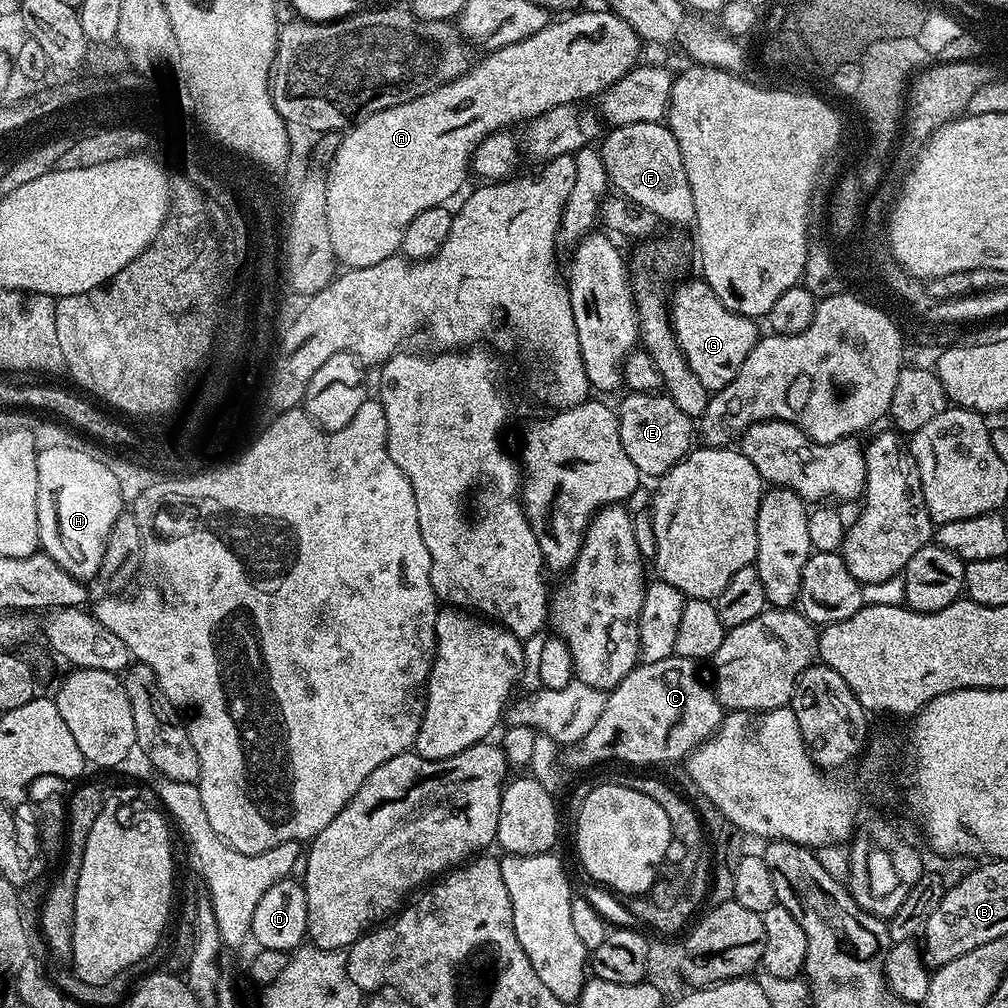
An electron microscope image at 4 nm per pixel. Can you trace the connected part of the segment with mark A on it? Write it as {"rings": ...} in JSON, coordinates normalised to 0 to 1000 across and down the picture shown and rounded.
{"rings":[[[598,10],[599,12],[575,12],[568,11],[561,20],[553,22],[545,22],[541,28],[534,30],[534,34],[526,34],[526,38],[522,38],[518,42],[510,42],[503,44],[497,48],[485,51],[484,56],[477,63],[469,63],[463,71],[460,71],[453,77],[436,85],[429,91],[419,93],[415,97],[411,97],[407,101],[399,101],[395,105],[387,105],[383,109],[379,109],[375,113],[367,113],[362,119],[358,119],[349,124],[340,132],[339,138],[334,142],[331,148],[331,154],[328,156],[329,171],[324,172],[325,191],[323,192],[323,204],[325,205],[325,223],[327,224],[327,240],[333,249],[333,257],[338,263],[345,266],[362,266],[363,264],[371,264],[375,260],[379,260],[385,254],[392,254],[397,250],[397,241],[403,232],[403,224],[407,224],[407,220],[411,220],[411,216],[419,208],[427,208],[443,203],[444,197],[455,188],[460,183],[460,178],[466,175],[466,164],[468,162],[468,152],[471,151],[482,136],[497,129],[507,128],[507,123],[519,124],[521,121],[529,119],[531,115],[542,113],[542,109],[550,109],[550,105],[558,105],[559,103],[571,103],[572,101],[583,101],[586,95],[599,92],[602,87],[609,85],[609,81],[613,81],[619,76],[624,69],[636,59],[635,47],[637,41],[635,36],[625,25],[617,18],[613,18],[606,10]]]}

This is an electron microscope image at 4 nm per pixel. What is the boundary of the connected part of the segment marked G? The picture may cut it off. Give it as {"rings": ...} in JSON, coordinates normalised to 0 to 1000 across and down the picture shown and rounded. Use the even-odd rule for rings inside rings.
{"rings":[[[696,276],[683,278],[671,286],[671,291],[665,294],[665,313],[667,315],[667,329],[675,341],[677,351],[692,371],[692,379],[700,383],[703,391],[714,389],[724,379],[730,377],[732,367],[736,367],[736,359],[748,347],[750,338],[754,336],[755,326],[750,326],[751,318],[745,313],[737,313],[726,310],[704,288],[704,284]]]}

